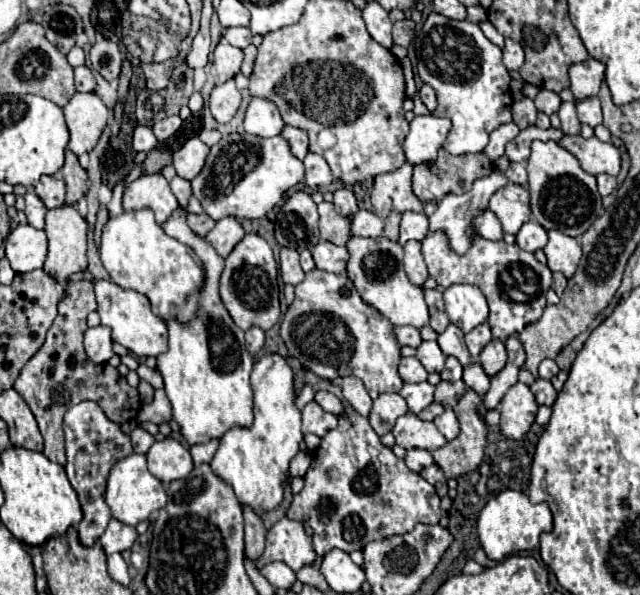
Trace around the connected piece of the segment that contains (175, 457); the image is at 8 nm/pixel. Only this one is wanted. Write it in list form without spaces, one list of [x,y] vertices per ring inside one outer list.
[[[172,438],[154,442],[146,458],[148,458],[148,470],[162,482],[186,478],[192,470],[190,450]]]

